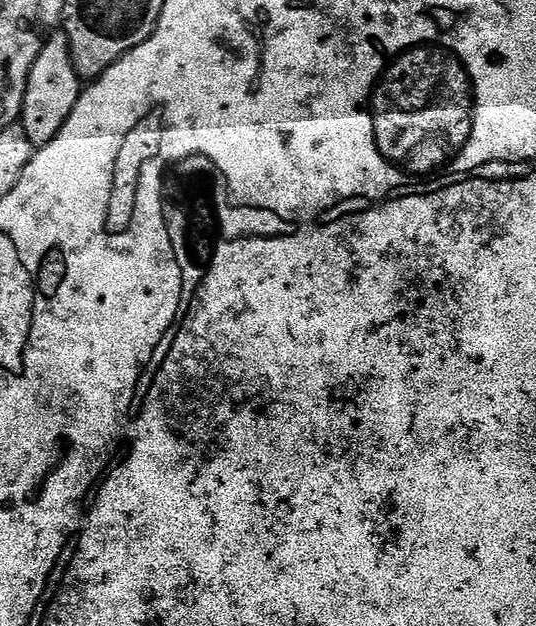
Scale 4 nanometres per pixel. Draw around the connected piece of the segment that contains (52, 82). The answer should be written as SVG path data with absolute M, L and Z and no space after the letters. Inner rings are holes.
M57 31L53 38L46 40L39 51L39 59L31 67L31 75L27 79L27 95L23 103L23 111L19 122L20 128L25 130L27 139L35 147L51 143L55 135L67 123L75 103L83 92L83 82L77 76L75 67L71 63L69 41L64 32Z

